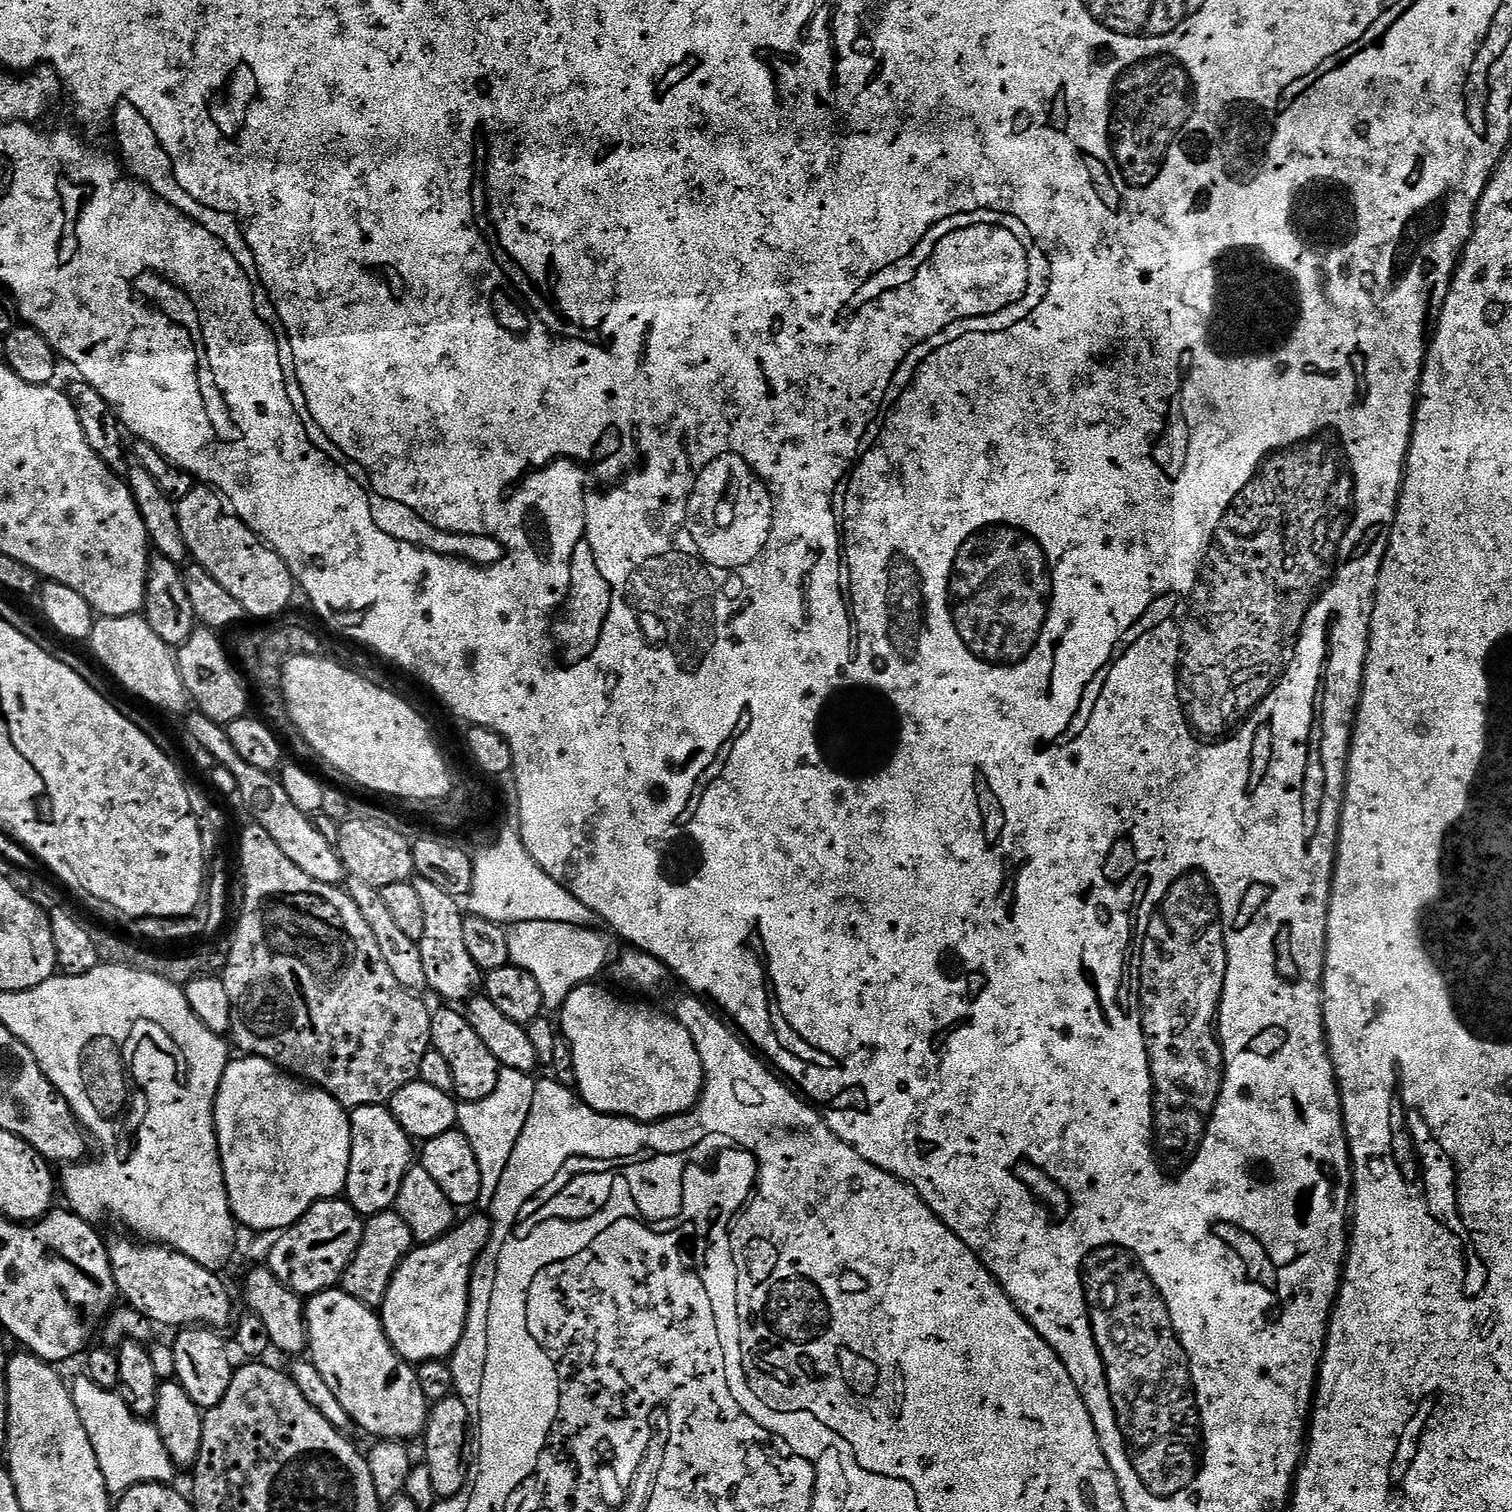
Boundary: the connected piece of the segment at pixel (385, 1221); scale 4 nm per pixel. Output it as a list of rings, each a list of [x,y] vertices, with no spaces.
[[[389,1210],[367,1217],[360,1249],[352,1259],[352,1265],[344,1273],[343,1291],[364,1301],[369,1306],[375,1305],[376,1299],[379,1301],[381,1298],[387,1297],[388,1288],[392,1285],[392,1276],[398,1271],[400,1264],[408,1257],[413,1247],[412,1231],[408,1223],[400,1217],[399,1212]]]

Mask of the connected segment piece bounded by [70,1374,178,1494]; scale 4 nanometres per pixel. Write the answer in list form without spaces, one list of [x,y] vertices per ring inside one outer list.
[[[86,1374],[71,1381],[70,1387],[76,1409],[86,1426],[86,1434],[90,1434],[98,1466],[102,1466],[102,1478],[106,1478],[109,1493],[123,1494],[139,1484],[173,1483],[178,1469],[155,1423],[136,1416],[119,1391],[98,1386]]]

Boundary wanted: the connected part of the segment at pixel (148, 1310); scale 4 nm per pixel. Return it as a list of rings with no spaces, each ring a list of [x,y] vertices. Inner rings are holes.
[[[128,1238],[132,1240],[116,1240],[111,1241],[110,1247],[108,1249],[108,1257],[110,1258],[110,1262],[112,1263],[112,1273],[114,1274],[114,1278],[116,1279],[116,1290],[117,1293],[121,1297],[124,1296],[129,1305],[131,1307],[136,1308],[139,1312],[144,1313],[145,1316],[148,1317],[149,1320],[152,1321],[153,1325],[160,1326],[160,1324],[165,1324],[168,1328],[176,1328],[175,1330],[183,1330],[189,1326],[203,1326],[205,1328],[211,1328],[213,1330],[224,1330],[224,1327],[227,1326],[228,1323],[231,1325],[233,1323],[232,1320],[232,1296],[228,1293],[228,1288],[223,1284],[222,1281],[219,1280],[217,1273],[210,1268],[203,1268],[198,1262],[194,1262],[194,1258],[190,1258],[185,1252],[178,1252],[175,1248],[169,1248],[163,1244],[157,1244],[155,1242],[141,1242],[136,1238]]]

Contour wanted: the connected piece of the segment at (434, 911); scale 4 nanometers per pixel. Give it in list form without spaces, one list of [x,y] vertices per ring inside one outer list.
[[[419,878],[411,881],[414,890],[418,890],[418,898],[422,901],[426,930],[424,937],[418,941],[422,954],[422,966],[426,969],[426,982],[431,991],[441,996],[441,1001],[467,1002],[477,995],[482,988],[482,970],[470,958],[470,950],[466,948],[464,922],[466,912],[460,909],[461,901],[455,896],[446,894],[446,890],[434,886],[434,882]]]

